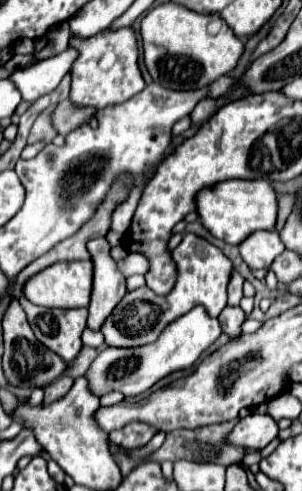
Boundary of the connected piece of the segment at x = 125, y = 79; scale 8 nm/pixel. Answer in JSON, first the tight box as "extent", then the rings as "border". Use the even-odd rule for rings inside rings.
{"extent":[69,27,145,109],"border":[[[131,27],[117,29],[117,31],[105,29],[105,31],[97,33],[95,37],[89,37],[89,39],[71,39],[69,45],[79,51],[79,57],[71,67],[73,83],[71,83],[69,99],[73,105],[101,109],[105,105],[123,103],[123,101],[131,99],[135,93],[143,91],[145,81],[143,81],[139,65],[137,65],[137,57],[139,57],[137,33]],[[107,53],[113,55],[113,59],[109,59],[107,63],[101,65],[101,59]]]}

